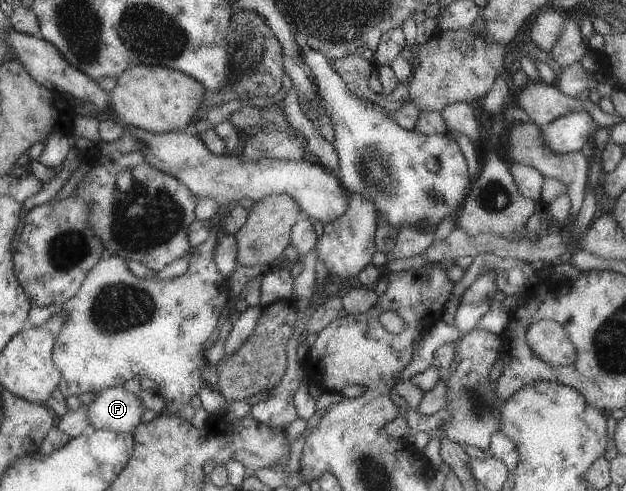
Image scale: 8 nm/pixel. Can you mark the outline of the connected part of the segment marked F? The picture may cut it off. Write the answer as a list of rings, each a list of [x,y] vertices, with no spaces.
[[[125,386],[110,387],[97,393],[93,403],[87,405],[91,419],[99,430],[115,430],[116,432],[135,433],[143,423],[143,415],[147,413],[143,399]]]

